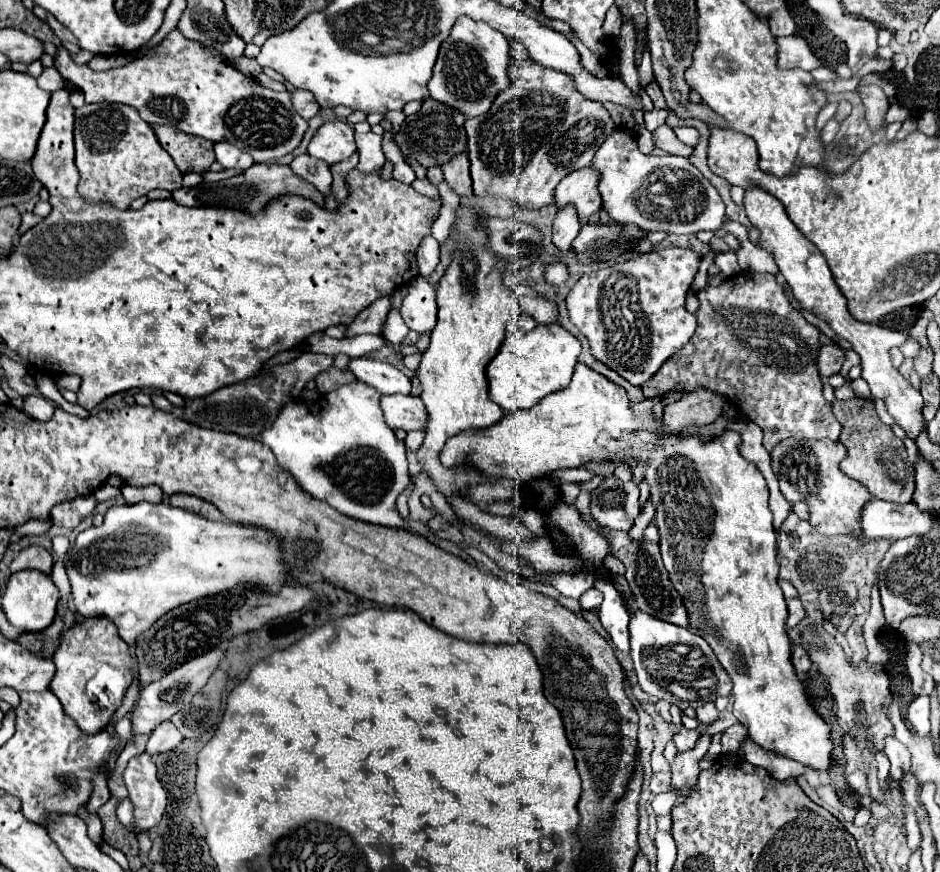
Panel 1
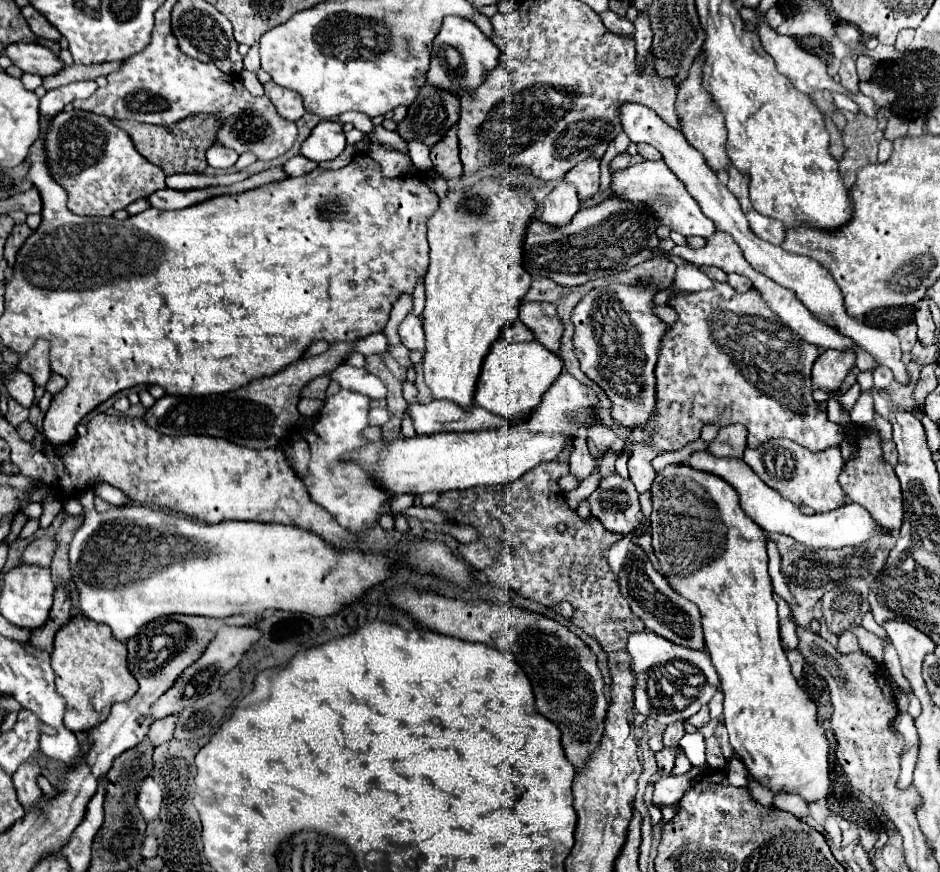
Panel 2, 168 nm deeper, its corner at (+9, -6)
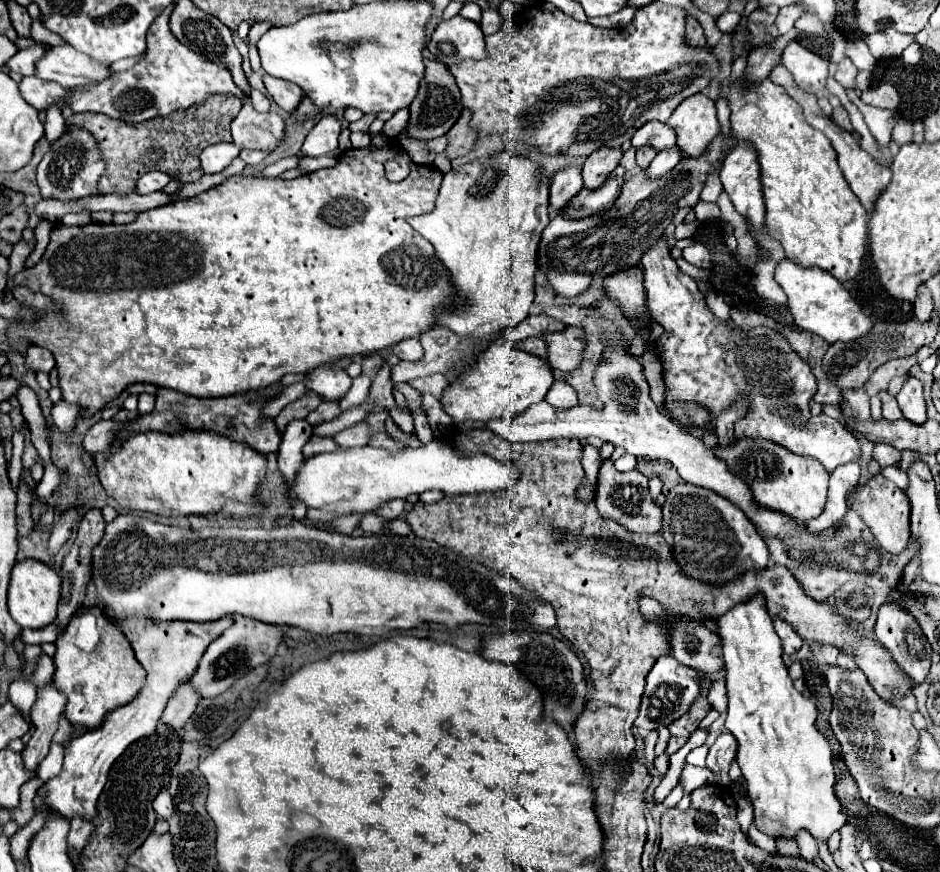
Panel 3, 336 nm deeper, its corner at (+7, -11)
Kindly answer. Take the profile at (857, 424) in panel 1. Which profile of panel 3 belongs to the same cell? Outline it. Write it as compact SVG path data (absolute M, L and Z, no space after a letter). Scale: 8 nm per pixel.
M874 481L874 483L866 483L866 485L858 485L856 493L854 489L848 491L846 495L846 503L852 511L856 511L862 521L870 527L870 531L874 533L874 537L878 539L878 543L890 551L890 553L900 553L910 539L910 503L906 493L896 487L892 481L884 481L882 483Z

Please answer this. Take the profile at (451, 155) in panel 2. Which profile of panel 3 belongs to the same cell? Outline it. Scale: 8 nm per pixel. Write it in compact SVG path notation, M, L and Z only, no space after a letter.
M464 109L460 119L456 121L456 125L446 133L448 147L446 147L444 153L446 153L446 157L450 161L454 161L456 157L466 155L466 153L470 153L474 149L476 139L474 139L474 133L470 133L470 129L468 129L468 121L470 121L470 111Z

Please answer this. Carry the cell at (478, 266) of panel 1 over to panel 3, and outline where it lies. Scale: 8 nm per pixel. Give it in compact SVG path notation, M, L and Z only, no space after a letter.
M508 151L492 155L488 159L472 161L456 171L444 175L436 205L430 213L410 219L410 225L434 245L436 257L450 273L450 285L454 285L458 301L444 309L434 311L434 323L454 331L458 337L474 341L470 357L460 361L448 371L448 379L456 381L476 361L476 355L486 349L492 337L504 333L528 317L528 309L534 301L534 273L536 273L536 249L542 229L548 225L548 179L542 175L538 163L516 157Z

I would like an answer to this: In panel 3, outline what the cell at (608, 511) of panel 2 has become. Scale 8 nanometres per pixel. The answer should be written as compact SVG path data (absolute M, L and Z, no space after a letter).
M606 461L600 467L600 477L598 477L598 489L596 489L596 509L604 519L616 521L618 525L636 531L636 533L658 533L662 527L662 509L652 501L648 493L648 479L638 471L626 471L620 473L614 469L612 461Z

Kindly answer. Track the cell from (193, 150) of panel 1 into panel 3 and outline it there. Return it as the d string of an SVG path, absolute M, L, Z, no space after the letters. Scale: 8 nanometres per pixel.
M218 95L210 101L204 101L202 105L194 105L194 109L186 109L184 113L154 117L154 121L138 125L110 119L98 113L74 113L70 117L70 123L90 129L90 133L94 133L94 137L102 145L108 169L98 181L100 193L130 193L134 189L134 181L148 171L164 171L184 183L198 181L204 175L200 167L202 149L206 149L208 145L232 141L230 123L238 115L240 107L242 105L238 99Z

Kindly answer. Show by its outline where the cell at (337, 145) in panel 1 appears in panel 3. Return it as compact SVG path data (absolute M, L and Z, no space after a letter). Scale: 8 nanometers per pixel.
M322 117L316 127L308 133L302 155L306 157L322 157L338 149L338 133L340 133L340 121L336 117Z

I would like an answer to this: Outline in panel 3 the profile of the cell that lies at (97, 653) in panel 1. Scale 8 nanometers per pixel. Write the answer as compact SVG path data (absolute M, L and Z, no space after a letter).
M98 607L86 609L86 613L92 613L96 619L98 641L94 643L92 649L84 649L78 643L78 617L76 617L56 639L54 685L68 697L64 709L68 721L72 725L82 725L86 729L98 729L110 711L128 705L134 699L134 695L138 695L138 691L144 685L146 671L142 669L142 665L138 665L134 651L130 649L130 643L126 641L118 625L110 625L110 621L106 621L106 615Z

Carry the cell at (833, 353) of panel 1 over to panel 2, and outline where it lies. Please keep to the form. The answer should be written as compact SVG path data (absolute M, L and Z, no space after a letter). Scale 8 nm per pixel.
M826 350L812 366L812 382L820 390L832 392L844 384L844 378L856 366L854 350Z

